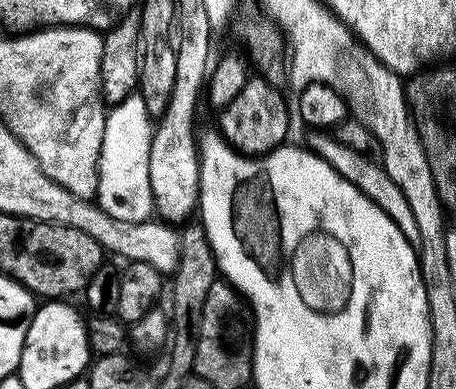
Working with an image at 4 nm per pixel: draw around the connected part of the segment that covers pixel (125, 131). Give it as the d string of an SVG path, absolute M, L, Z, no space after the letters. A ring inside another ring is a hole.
M139 93L125 97L110 109L107 124L101 128L103 140L97 172L99 184L95 187L99 194L97 206L122 225L143 223L150 220L156 210L149 177L153 119L147 114L147 106Z

